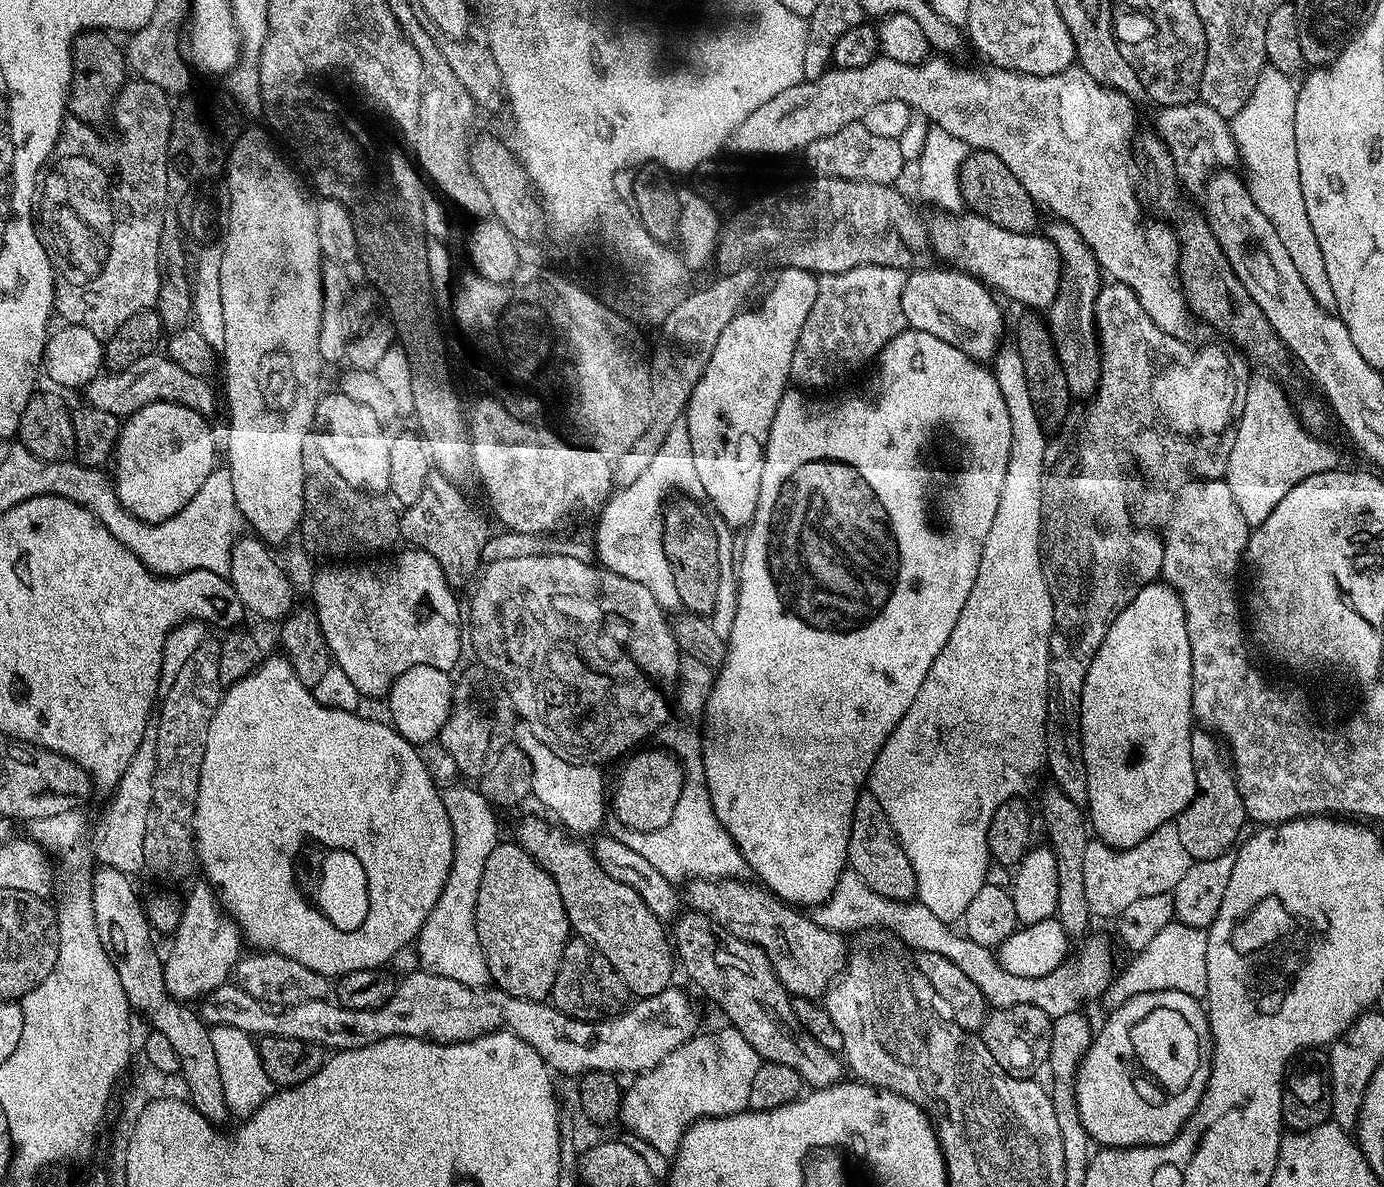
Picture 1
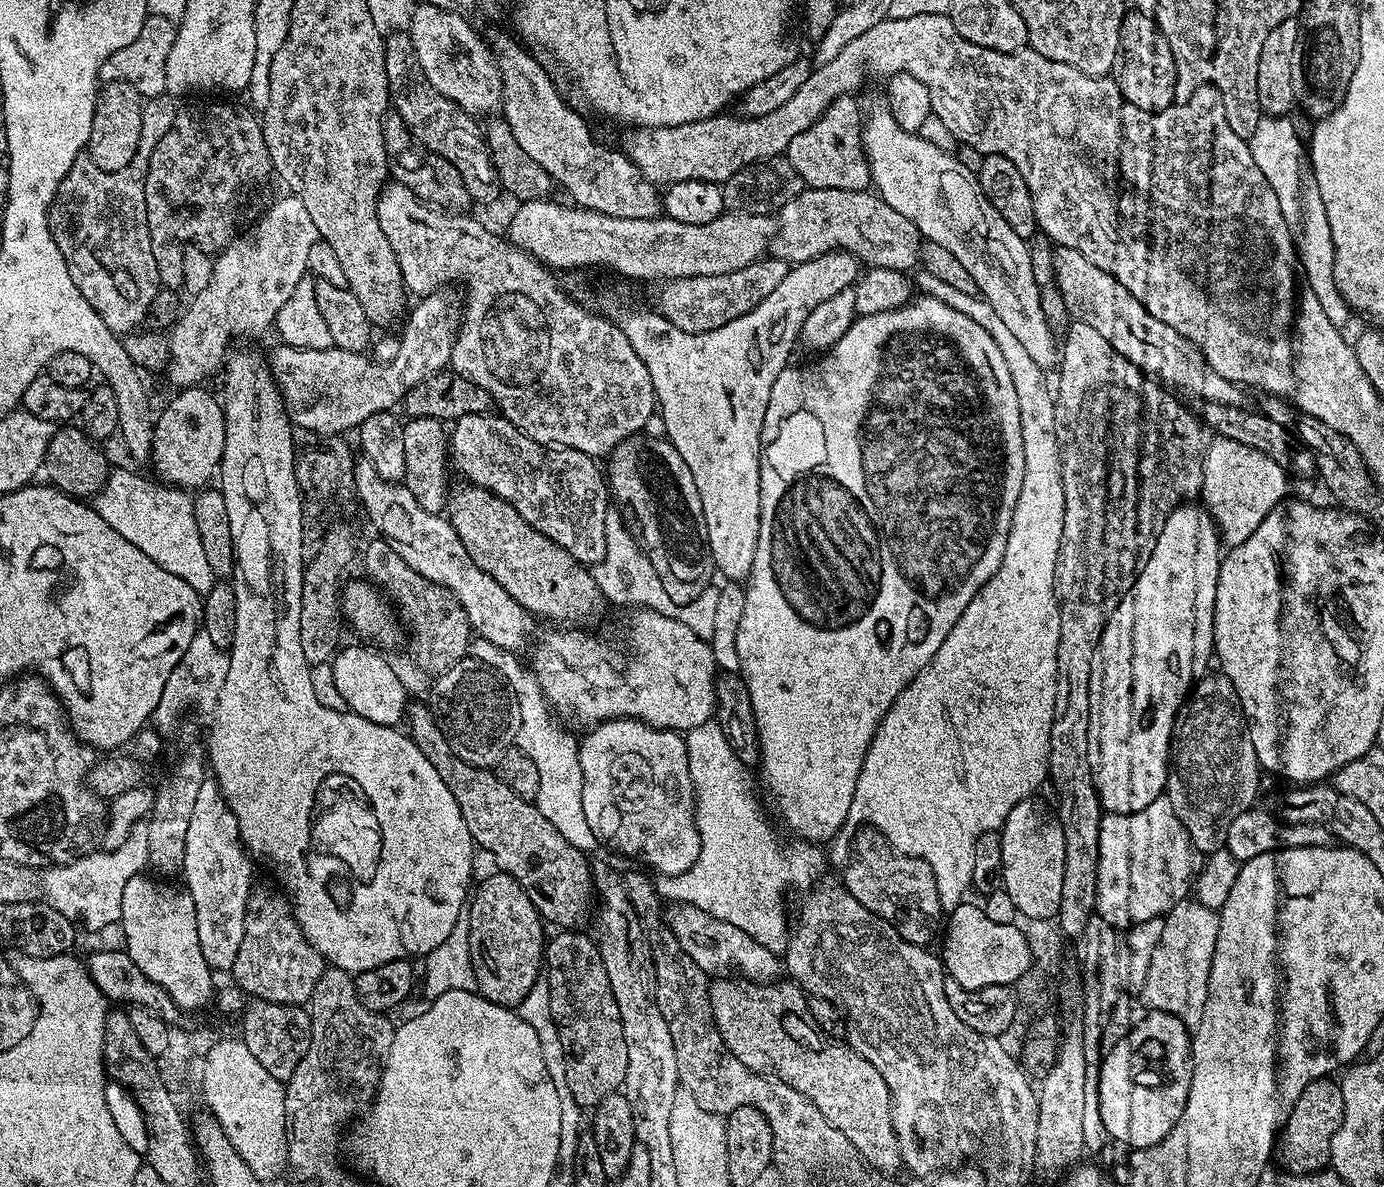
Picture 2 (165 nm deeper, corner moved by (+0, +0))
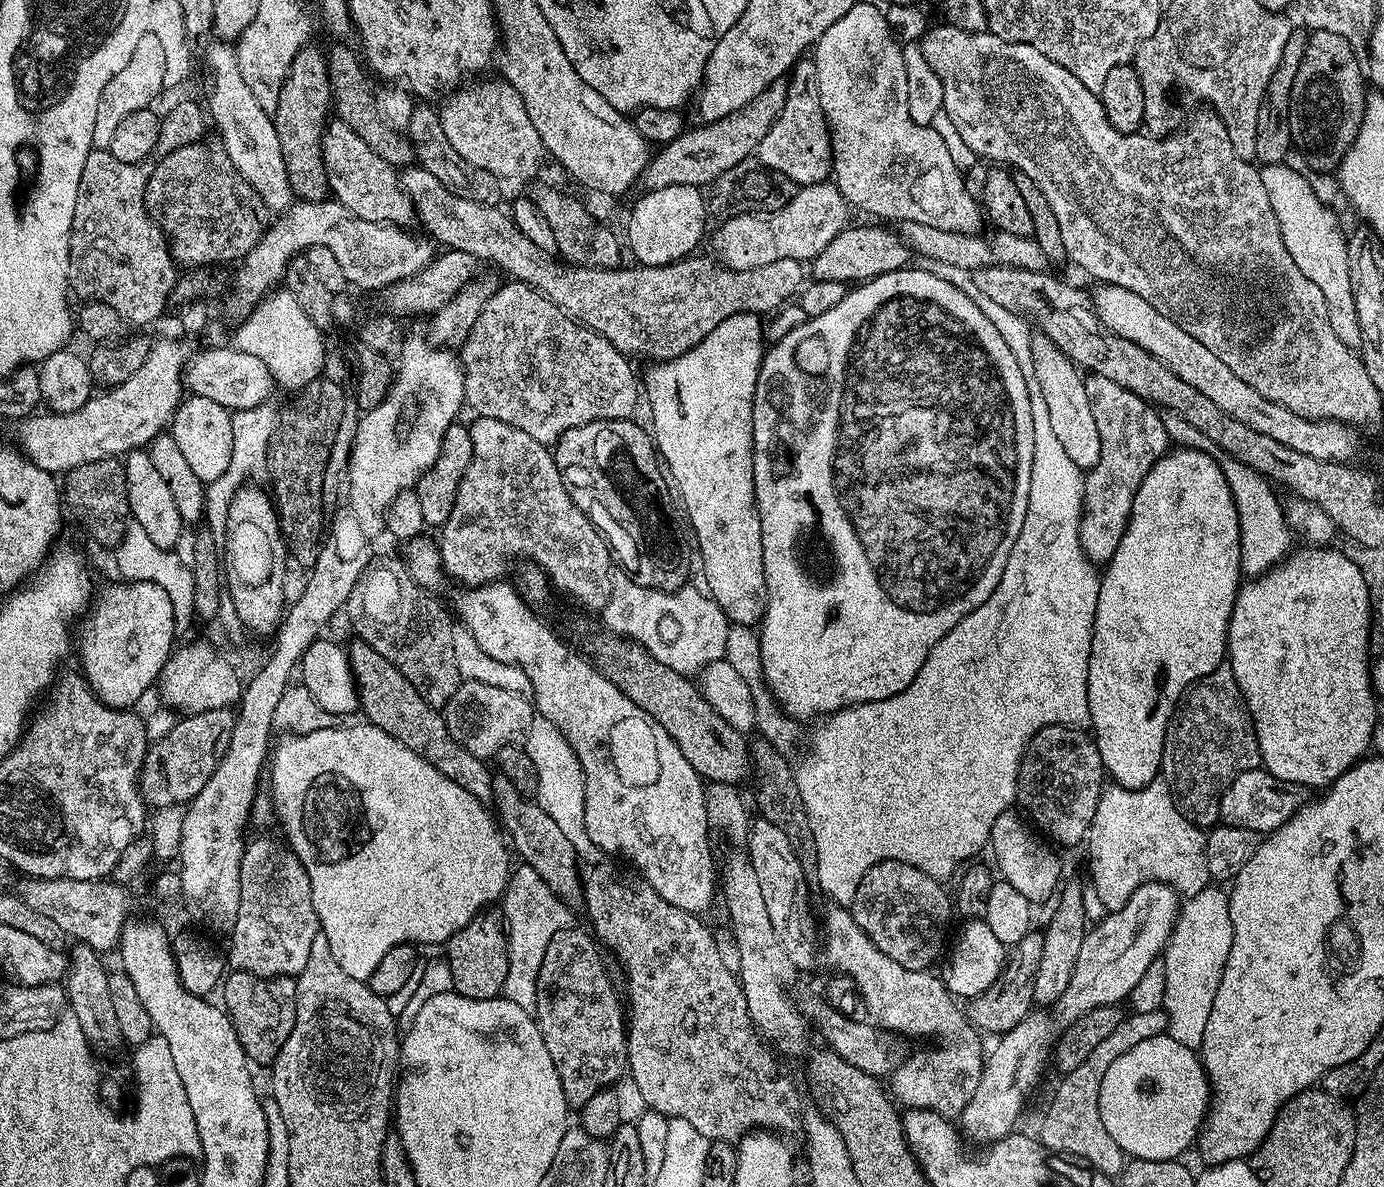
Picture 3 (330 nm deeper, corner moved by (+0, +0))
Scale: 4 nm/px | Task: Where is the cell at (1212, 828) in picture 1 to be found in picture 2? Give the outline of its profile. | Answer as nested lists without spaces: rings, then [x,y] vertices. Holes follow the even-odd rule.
[[[1223,674],[1212,675],[1197,679],[1185,698],[1174,718],[1172,741],[1168,747],[1166,795],[1170,798],[1170,806],[1174,806],[1174,814],[1178,814],[1178,822],[1182,822],[1193,849],[1200,854],[1211,854],[1225,847],[1230,822],[1257,803],[1255,800],[1260,792],[1260,776],[1262,777],[1254,742],[1250,742],[1248,717],[1238,702],[1238,694],[1234,694],[1234,686]]]

